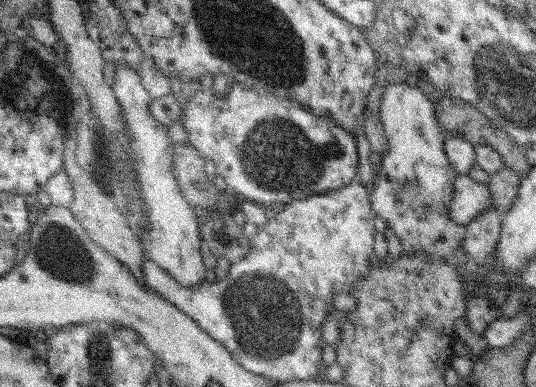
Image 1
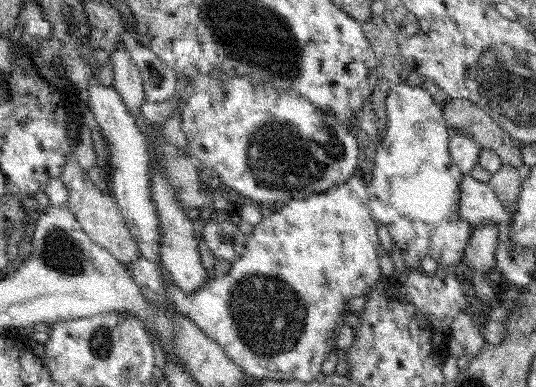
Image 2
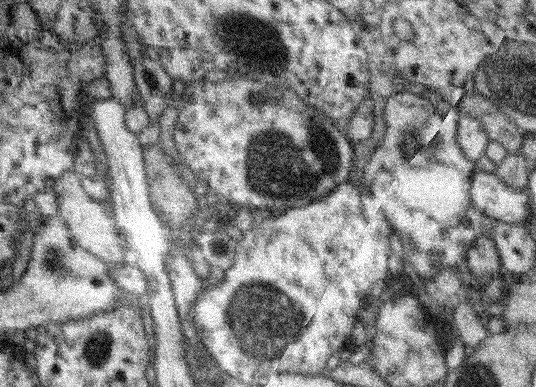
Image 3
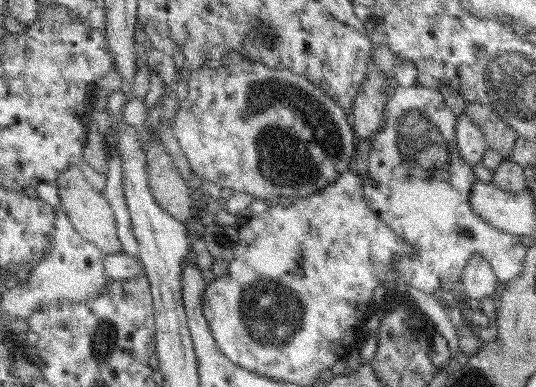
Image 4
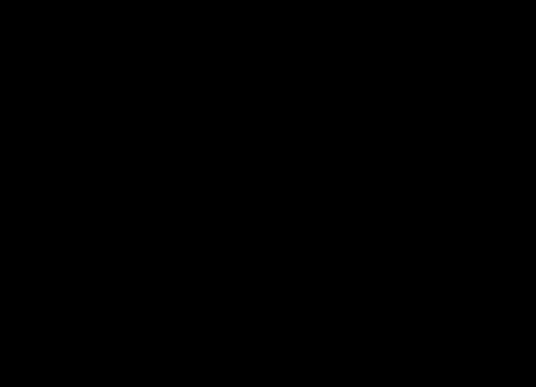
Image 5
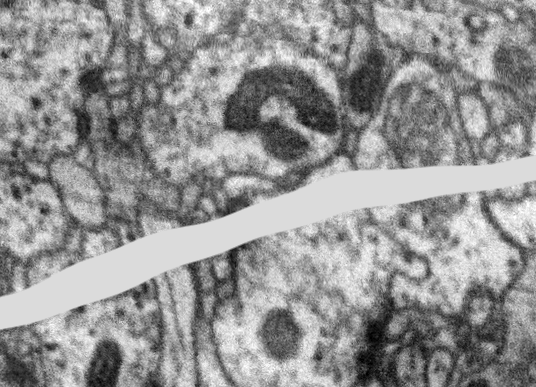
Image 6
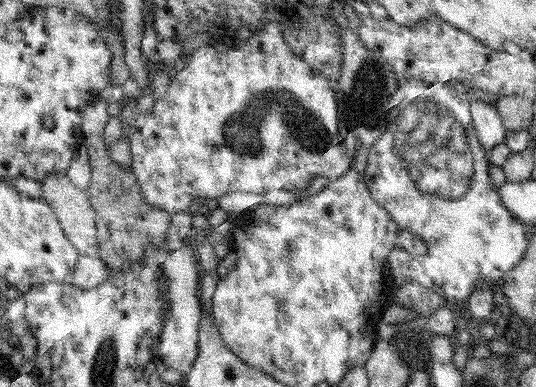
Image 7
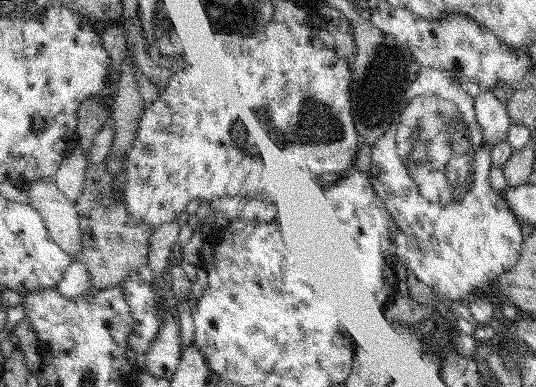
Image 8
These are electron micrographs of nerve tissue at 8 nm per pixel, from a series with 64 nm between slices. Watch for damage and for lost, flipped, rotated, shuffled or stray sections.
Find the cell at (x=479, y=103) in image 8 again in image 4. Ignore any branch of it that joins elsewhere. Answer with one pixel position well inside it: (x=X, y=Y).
(x=472, y=143)

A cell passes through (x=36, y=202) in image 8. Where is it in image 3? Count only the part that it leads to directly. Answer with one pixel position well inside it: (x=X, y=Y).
(x=93, y=228)

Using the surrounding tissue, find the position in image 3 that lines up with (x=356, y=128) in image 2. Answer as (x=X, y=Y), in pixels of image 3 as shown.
(x=351, y=137)

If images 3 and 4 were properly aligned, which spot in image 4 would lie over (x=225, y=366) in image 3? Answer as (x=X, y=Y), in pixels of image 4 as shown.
(x=230, y=357)

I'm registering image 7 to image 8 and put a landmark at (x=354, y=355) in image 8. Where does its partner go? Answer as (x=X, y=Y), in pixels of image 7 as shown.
(x=373, y=342)

